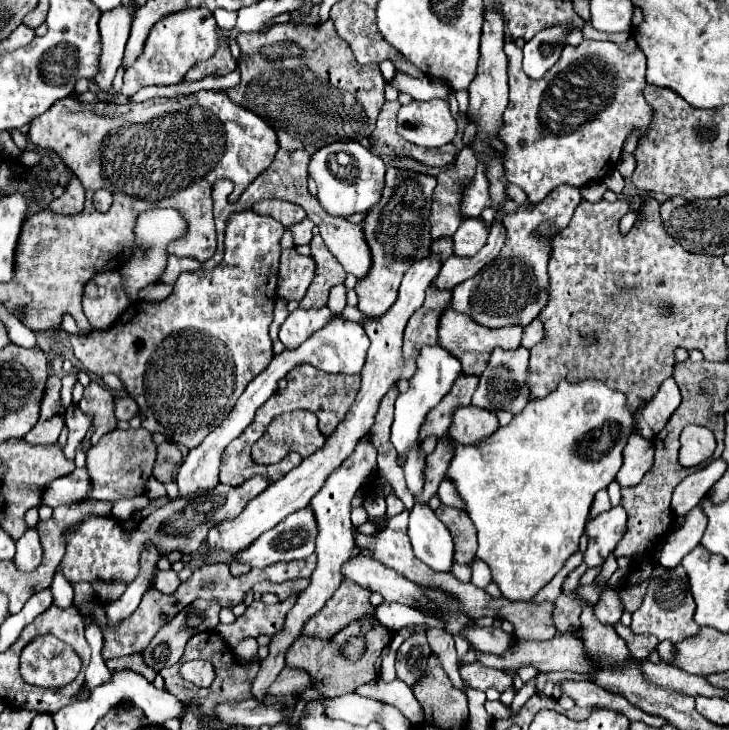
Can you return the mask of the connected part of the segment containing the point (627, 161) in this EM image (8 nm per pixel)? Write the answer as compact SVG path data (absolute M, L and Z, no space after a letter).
M621 154L621 162L617 164L617 170L621 170L621 174L625 178L631 178L631 174L635 172L635 156L633 154Z

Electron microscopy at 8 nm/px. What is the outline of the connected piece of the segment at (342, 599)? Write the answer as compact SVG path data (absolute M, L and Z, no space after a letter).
M345 578L333 598L323 606L323 610L315 614L313 620L307 621L302 635L331 638L335 632L339 632L353 620L361 620L361 632L367 632L371 628L371 618L373 606L369 602L369 590Z

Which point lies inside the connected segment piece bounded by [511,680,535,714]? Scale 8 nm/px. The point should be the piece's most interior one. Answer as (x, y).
(528, 690)

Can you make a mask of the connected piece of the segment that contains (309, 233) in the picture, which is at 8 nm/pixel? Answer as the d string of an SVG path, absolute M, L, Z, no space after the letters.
M305 218L301 224L289 226L289 228L291 228L295 240L301 240L303 244L311 244L311 240L313 240L313 226L315 226L315 224L313 224L309 218Z

